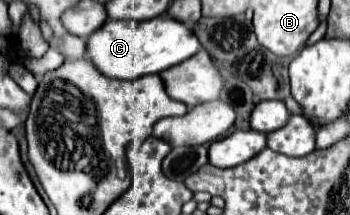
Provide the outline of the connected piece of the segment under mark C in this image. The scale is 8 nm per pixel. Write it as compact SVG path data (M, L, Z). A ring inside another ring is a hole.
M151 18L151 20L107 20L99 30L87 38L87 60L107 78L135 80L147 74L159 74L187 58L191 58L201 44L195 34L179 20Z

